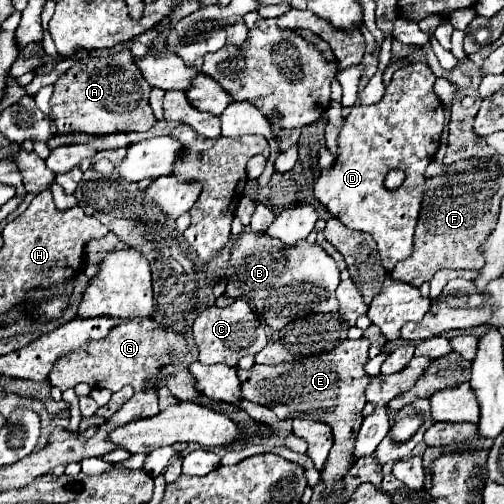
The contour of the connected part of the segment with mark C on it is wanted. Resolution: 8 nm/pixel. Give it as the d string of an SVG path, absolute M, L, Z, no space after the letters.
M236 299L228 307L218 307L210 305L204 309L198 319L192 325L194 341L198 347L198 361L204 365L214 365L214 363L224 363L230 367L236 367L238 361L248 355L248 353L258 353L260 349L266 347L266 333L262 323L258 321L256 313L250 309L250 305L242 299Z

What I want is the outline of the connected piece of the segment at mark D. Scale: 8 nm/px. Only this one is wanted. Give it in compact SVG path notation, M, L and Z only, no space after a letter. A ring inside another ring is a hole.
M412 63L394 71L378 103L370 107L352 105L338 133L336 159L314 183L316 199L336 219L350 229L366 231L374 237L386 269L412 255L412 239L428 181L424 171L438 151L444 127L444 107L434 95L434 79L436 75L428 65ZM392 169L406 173L404 183L394 191L384 187L384 177Z

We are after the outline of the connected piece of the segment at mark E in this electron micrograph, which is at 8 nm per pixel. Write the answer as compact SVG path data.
M366 337L358 341L346 339L330 353L284 361L280 365L252 365L250 369L238 369L238 379L242 379L242 399L272 409L278 419L302 417L324 421L332 427L334 445L322 469L322 479L326 483L324 495L330 495L334 481L340 481L352 467L350 451L362 423L362 407L366 405L364 389L370 379L364 371L364 363L368 361L368 347L370 341Z

